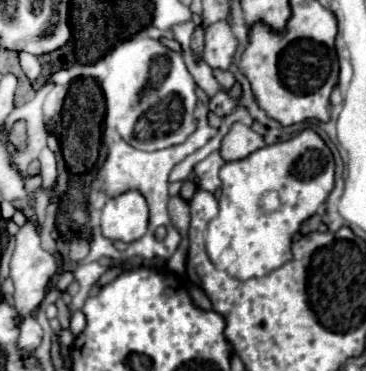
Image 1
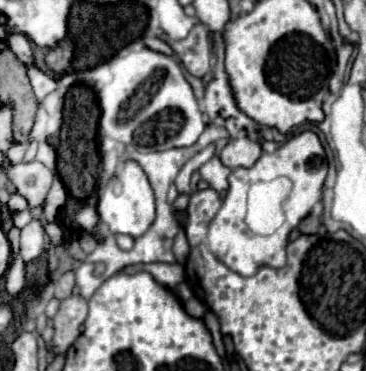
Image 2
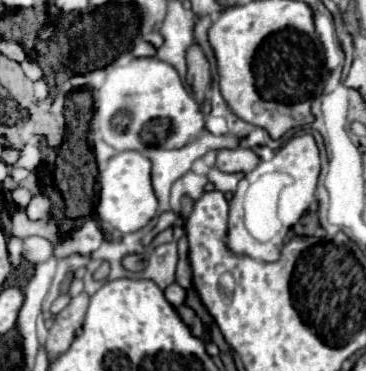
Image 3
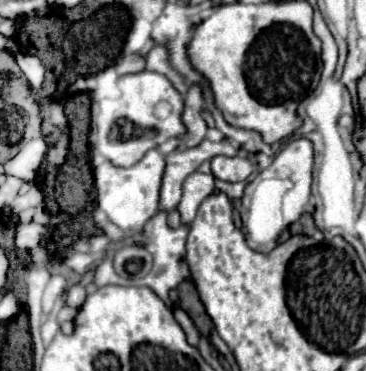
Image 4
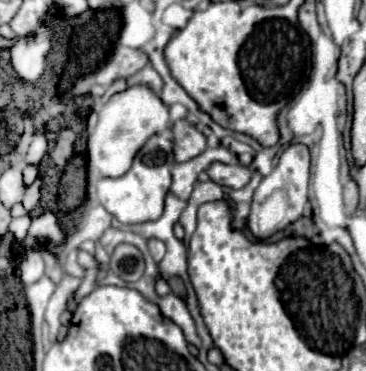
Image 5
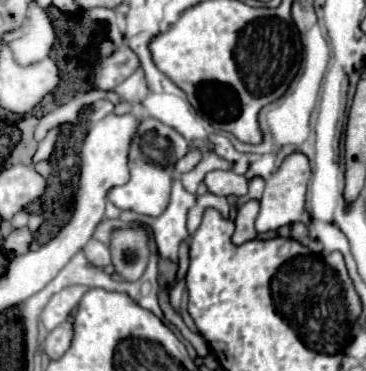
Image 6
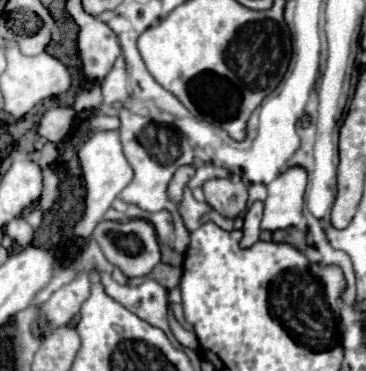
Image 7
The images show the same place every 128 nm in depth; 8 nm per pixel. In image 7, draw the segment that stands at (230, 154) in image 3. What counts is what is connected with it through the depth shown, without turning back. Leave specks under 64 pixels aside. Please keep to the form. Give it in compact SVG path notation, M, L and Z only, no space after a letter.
M212 178L204 184L204 196L206 202L222 216L236 218L246 210L248 190L242 182L232 182L230 178Z

